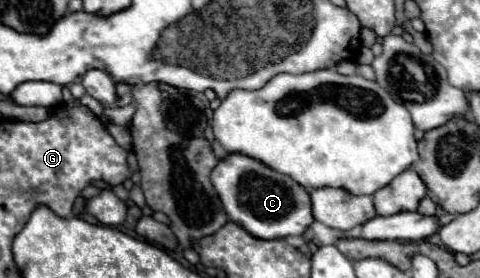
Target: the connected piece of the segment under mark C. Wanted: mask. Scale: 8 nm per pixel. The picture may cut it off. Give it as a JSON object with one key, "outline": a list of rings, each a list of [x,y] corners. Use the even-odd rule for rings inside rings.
{"outline":[[[233,153],[221,159],[211,173],[211,183],[223,203],[227,217],[257,239],[303,235],[305,229],[313,223],[309,193],[287,175],[265,167],[261,161],[247,155]]]}

